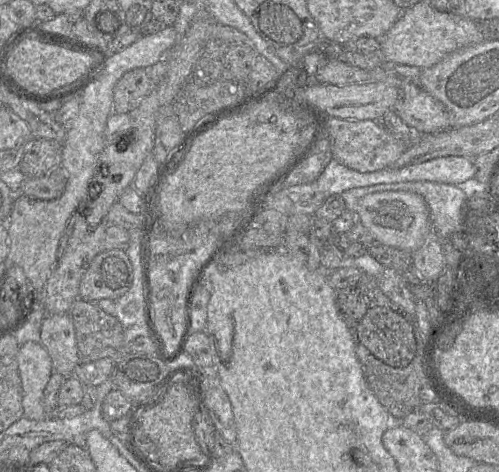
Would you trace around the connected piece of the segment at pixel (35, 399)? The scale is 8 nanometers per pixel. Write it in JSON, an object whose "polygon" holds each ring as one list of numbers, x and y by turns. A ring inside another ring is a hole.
{"polygon":[[27,341,19,347,17,362,22,385,23,416,36,421,51,417,43,406,43,392,53,373,48,352,40,342]]}

